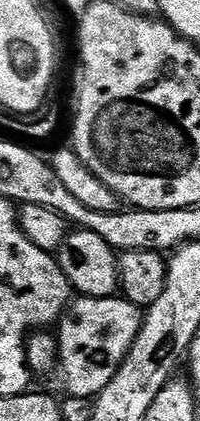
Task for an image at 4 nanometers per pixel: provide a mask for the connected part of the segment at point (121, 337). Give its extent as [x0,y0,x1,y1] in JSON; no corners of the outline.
[57,296,144,399]

